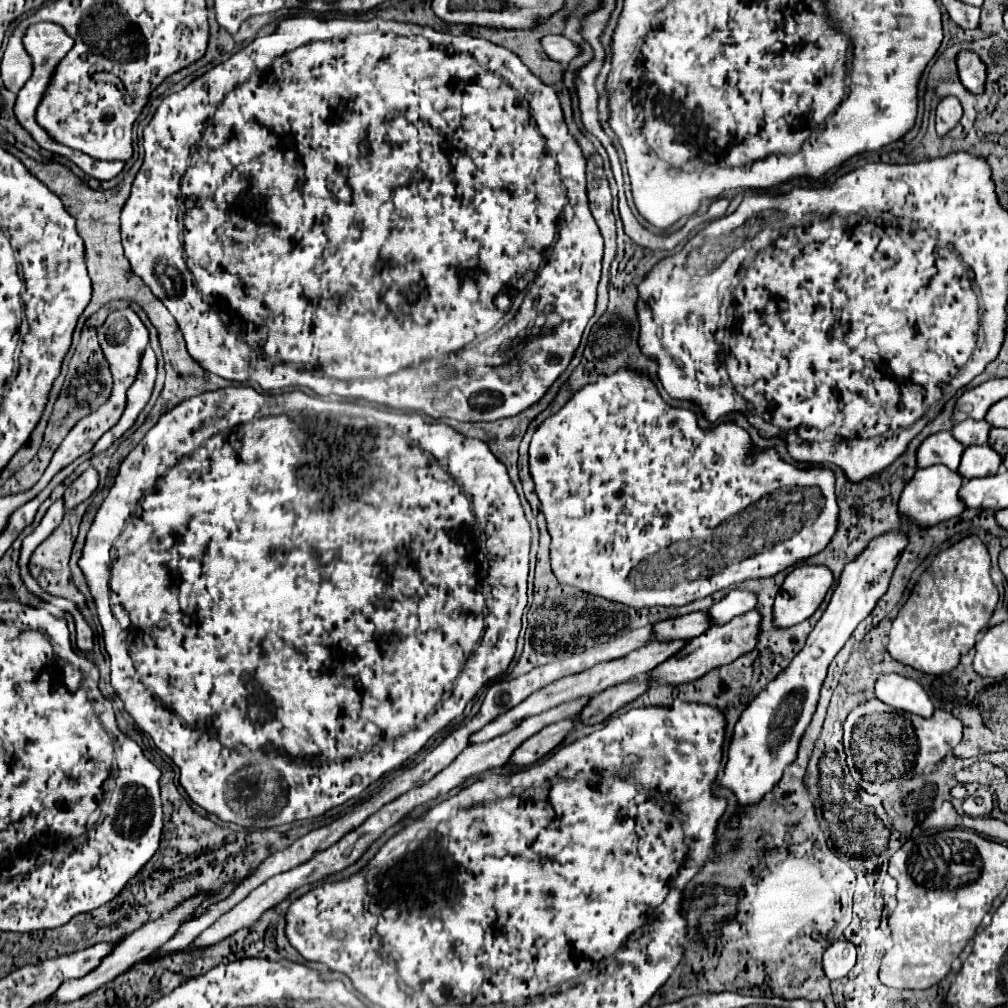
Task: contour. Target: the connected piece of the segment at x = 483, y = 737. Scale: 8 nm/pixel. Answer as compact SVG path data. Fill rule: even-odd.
M650 641L648 645L644 645L644 649L636 649L636 651L628 653L628 655L624 655L624 657L620 657L620 659L604 661L604 663L594 665L592 669L582 671L582 673L562 677L562 679L556 681L554 685L546 685L544 689L532 693L532 695L530 695L528 699L524 699L520 705L516 705L514 709L510 709L508 713L500 715L496 721L488 723L484 729L480 729L478 733L474 733L472 739L470 739L470 743L488 741L488 739L492 739L492 737L496 737L496 735L500 735L500 733L508 733L508 731L514 729L520 721L524 721L524 719L528 719L528 717L532 717L532 715L536 715L536 713L544 713L544 711L548 711L548 709L552 709L552 707L556 707L556 705L574 701L576 697L592 697L592 695L596 695L596 693L600 693L600 691L604 691L604 689L608 689L608 687L612 687L612 685L618 685L618 683L624 683L624 681L632 681L632 679L636 679L636 677L642 677L642 675L646 675L650 669L654 669L658 663L666 661L666 659L672 657L678 649L682 649L684 643L686 643L686 641L662 641L662 643L660 643L660 641Z

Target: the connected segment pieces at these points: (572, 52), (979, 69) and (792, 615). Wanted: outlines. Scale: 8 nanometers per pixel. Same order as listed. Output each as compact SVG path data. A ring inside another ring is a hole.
M544 35L542 39L540 39L540 43L542 43L542 49L544 49L544 53L550 57L550 59L554 59L554 61L558 61L558 63L568 63L570 59L574 59L576 55L578 55L578 45L576 43L572 43L570 39L566 39L566 37L562 37L562 35Z
M960 53L958 55L958 73L962 85L972 93L984 93L986 81L986 65L980 61L976 53Z
M804 565L796 567L782 583L774 601L774 625L788 629L806 621L822 603L832 585L828 567Z

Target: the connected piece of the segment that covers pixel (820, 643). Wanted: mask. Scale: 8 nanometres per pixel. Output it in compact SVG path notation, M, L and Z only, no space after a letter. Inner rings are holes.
M886 533L872 539L870 545L856 557L856 561L846 565L832 601L808 635L804 649L790 661L788 669L778 673L772 683L768 683L742 711L734 725L734 735L728 745L728 763L724 767L724 775L720 777L720 787L726 787L736 795L740 809L758 805L764 795L770 793L782 779L784 769L796 759L800 737L804 735L804 729L810 725L816 711L828 665L844 647L856 625L870 615L876 601L886 593L898 555L906 543L908 539L904 533Z

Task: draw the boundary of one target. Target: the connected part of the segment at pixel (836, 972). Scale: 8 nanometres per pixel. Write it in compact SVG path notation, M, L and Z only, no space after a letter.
M830 945L830 947L824 951L822 965L824 965L824 973L828 975L828 979L840 979L840 977L848 975L848 971L856 965L856 959L854 959L854 957L838 957L838 959L834 959L834 955L832 955L832 945Z

